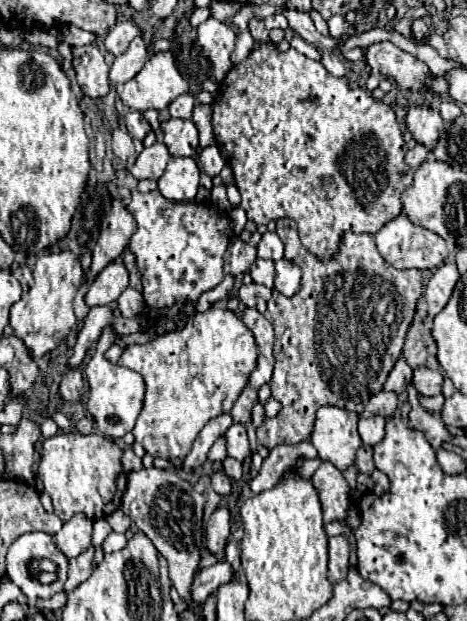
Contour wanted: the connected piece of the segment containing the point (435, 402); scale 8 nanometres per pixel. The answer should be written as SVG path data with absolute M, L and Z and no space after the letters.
M442 393L434 397L424 397L419 394L419 402L425 410L434 414L439 414L443 408L445 398Z

